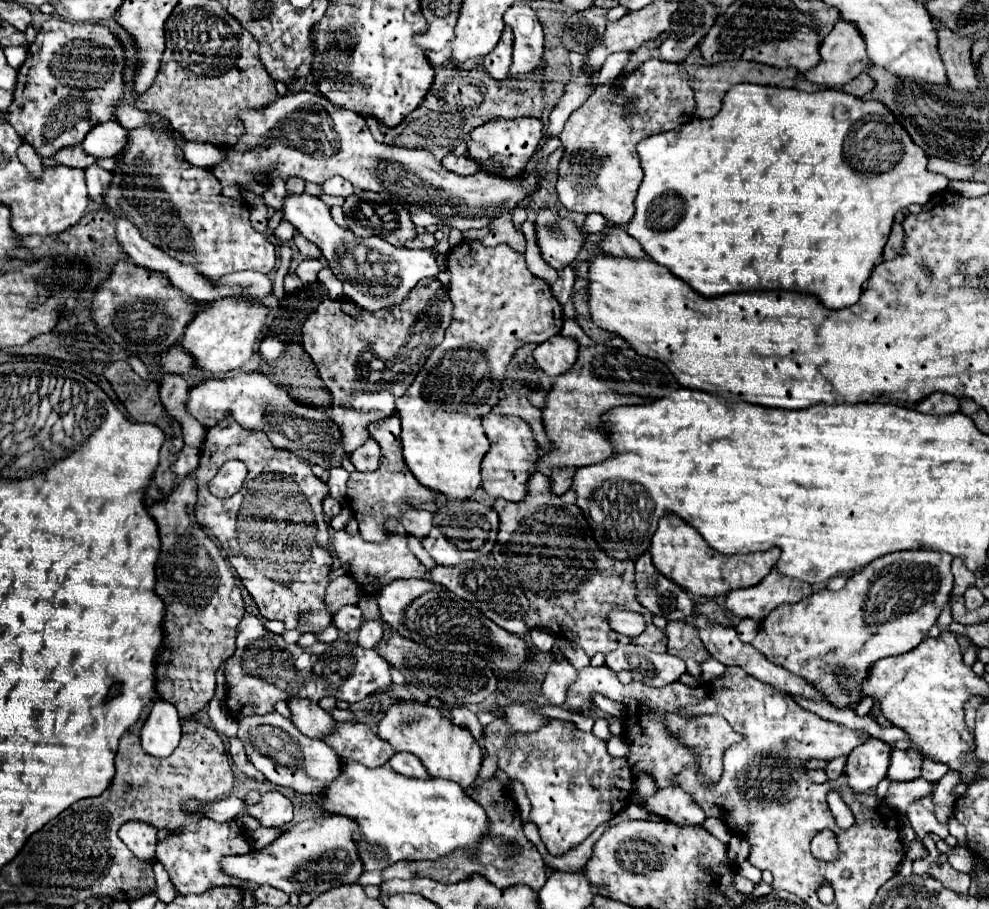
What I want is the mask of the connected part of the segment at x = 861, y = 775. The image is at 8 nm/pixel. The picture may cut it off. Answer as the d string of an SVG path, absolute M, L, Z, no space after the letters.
M868 739L858 745L846 761L846 779L848 787L854 793L864 793L876 787L884 777L890 761L892 747L880 739Z

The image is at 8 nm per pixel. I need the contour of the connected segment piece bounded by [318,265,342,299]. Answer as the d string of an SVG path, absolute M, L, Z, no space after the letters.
M324 265L324 269L318 273L318 279L326 285L330 299L340 299L342 295L342 281L332 273L332 269L328 269L328 265Z

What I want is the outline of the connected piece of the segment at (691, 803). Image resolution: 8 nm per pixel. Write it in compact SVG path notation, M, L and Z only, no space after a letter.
M678 785L658 789L652 797L646 799L644 809L666 817L678 825L702 825L706 819L704 811L700 809L700 805L696 805L694 797Z

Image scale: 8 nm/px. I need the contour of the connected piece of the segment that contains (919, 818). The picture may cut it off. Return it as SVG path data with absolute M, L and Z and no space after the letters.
M930 795L912 803L906 811L906 817L920 839L924 839L928 833L938 835L940 839L946 839L946 835L948 835L948 825L936 821L936 817L934 817L934 805L932 805Z

